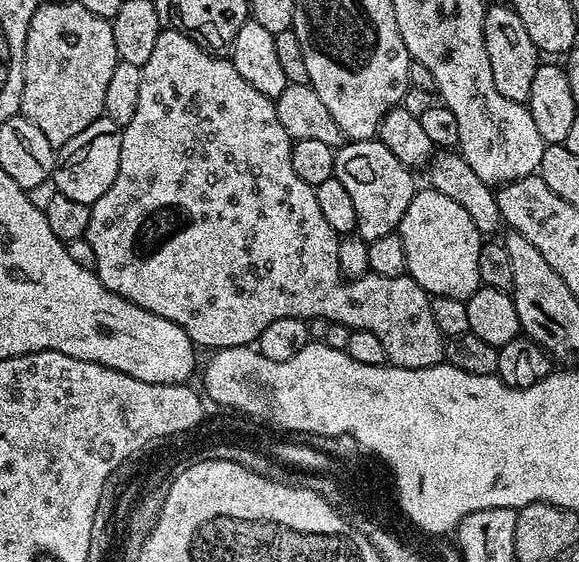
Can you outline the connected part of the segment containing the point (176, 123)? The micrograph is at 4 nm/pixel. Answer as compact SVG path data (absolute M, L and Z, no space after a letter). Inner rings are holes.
M161 29L158 41L154 43L154 56L146 60L142 67L142 89L138 91L138 109L130 124L122 128L122 160L118 160L118 176L110 188L106 188L103 196L92 203L92 215L86 235L90 248L94 248L96 257L97 278L106 290L121 294L134 305L157 314L159 318L170 320L178 324L188 333L189 338L197 347L212 346L252 346L259 339L262 332L266 332L269 324L279 318L324 318L325 323L337 322L348 327L349 330L365 330L374 332L378 340L382 340L382 348L386 348L388 362L394 366L401 366L407 370L414 368L430 368L444 362L443 332L434 324L432 298L427 290L423 290L407 273L398 276L382 276L371 272L364 272L361 278L353 282L343 282L340 279L340 242L341 235L326 224L322 212L318 208L316 188L306 184L298 172L294 172L292 163L293 139L282 128L278 120L276 103L271 98L262 96L258 88L250 88L242 76L238 76L238 68L224 56L217 56L209 52L197 39L189 36L183 29Z

